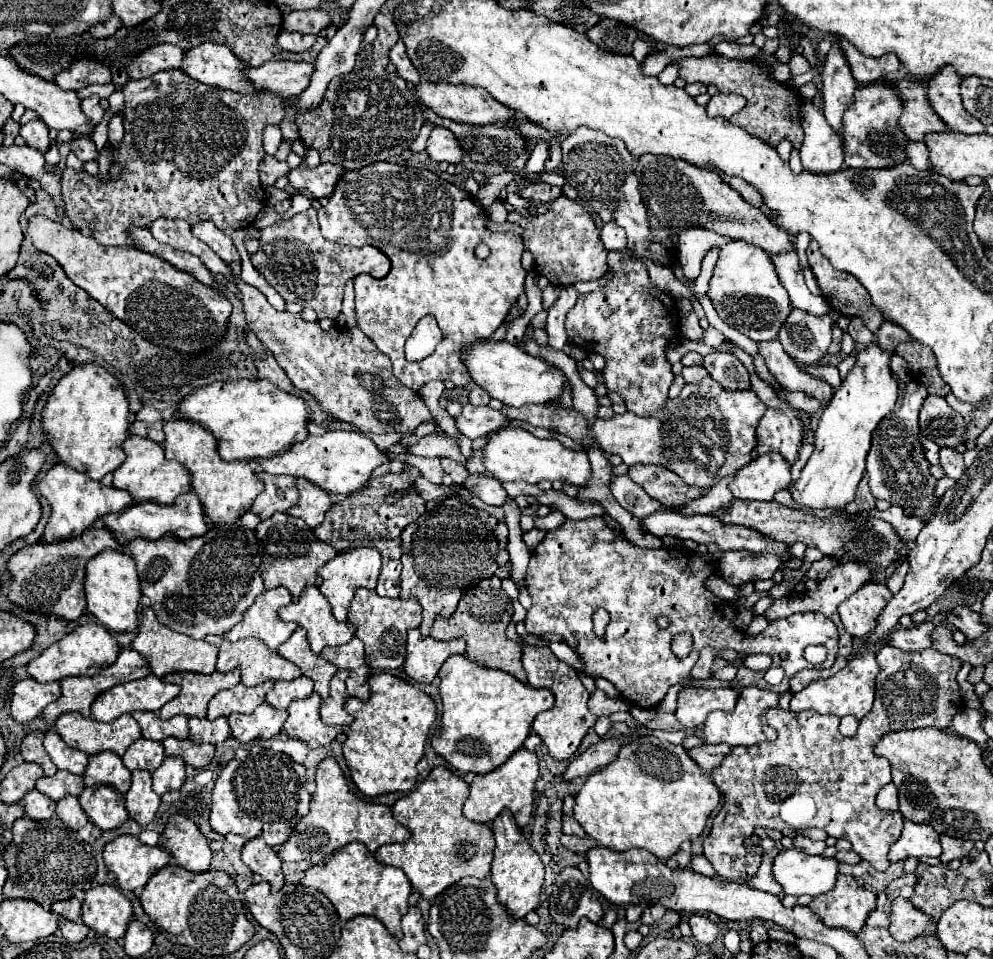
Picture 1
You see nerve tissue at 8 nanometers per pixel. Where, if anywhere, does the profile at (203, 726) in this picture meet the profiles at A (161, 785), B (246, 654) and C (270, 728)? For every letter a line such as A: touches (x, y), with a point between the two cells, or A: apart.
A: apart
B: apart
C: touches (229, 726)

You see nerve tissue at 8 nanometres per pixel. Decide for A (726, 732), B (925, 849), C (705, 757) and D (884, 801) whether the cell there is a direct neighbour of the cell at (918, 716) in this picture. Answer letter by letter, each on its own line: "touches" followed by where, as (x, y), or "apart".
A: touches (768, 725)
B: touches (894, 842)
C: touches (722, 760)
D: touches (876, 796)

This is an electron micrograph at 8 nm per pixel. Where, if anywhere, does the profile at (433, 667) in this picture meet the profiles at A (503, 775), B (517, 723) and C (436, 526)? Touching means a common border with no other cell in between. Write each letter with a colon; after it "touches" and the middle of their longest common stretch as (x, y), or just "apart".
A: apart
B: touches (446, 660)
C: touches (422, 633)

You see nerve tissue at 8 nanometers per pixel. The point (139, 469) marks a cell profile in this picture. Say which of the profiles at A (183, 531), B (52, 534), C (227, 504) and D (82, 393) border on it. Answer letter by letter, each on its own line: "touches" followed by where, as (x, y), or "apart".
A: touches (161, 503)
B: touches (124, 491)
C: touches (180, 463)
D: touches (123, 452)

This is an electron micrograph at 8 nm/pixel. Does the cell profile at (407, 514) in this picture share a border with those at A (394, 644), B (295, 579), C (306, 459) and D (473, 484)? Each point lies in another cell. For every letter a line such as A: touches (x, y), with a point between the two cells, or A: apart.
A: touches (385, 596)
B: touches (324, 541)
C: touches (359, 489)
D: apart

